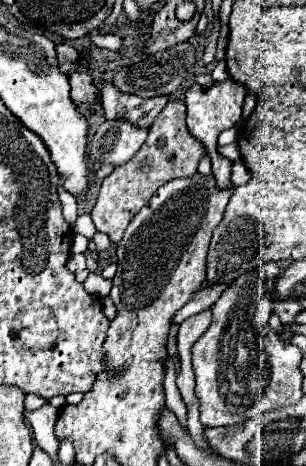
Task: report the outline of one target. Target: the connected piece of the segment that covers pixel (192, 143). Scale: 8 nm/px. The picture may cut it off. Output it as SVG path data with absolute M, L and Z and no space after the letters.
M171 98L165 108L155 118L153 126L149 128L149 136L141 150L129 160L129 164L115 168L113 174L109 174L99 190L97 202L91 208L93 224L99 232L105 232L115 244L121 240L127 224L131 218L151 200L151 196L161 188L165 182L175 178L187 178L197 174L197 166L201 158L205 156L205 148L189 136L185 126L185 104L181 100Z

